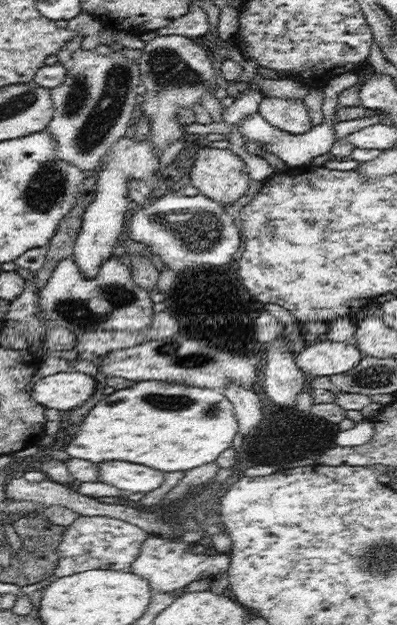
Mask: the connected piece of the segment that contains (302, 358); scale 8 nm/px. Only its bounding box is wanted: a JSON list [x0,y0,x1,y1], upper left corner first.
[296,337,362,376]

